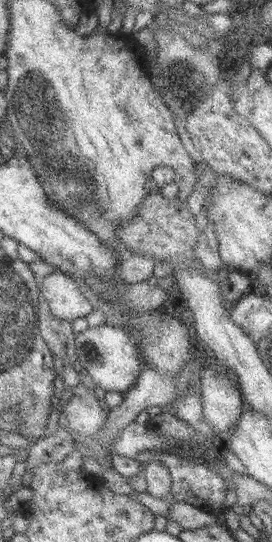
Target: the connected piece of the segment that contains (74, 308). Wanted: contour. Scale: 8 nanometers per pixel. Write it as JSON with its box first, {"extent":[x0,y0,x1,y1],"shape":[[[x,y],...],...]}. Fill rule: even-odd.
{"extent":[39,271,93,321],"shape":[[[55,271],[46,275],[39,286],[57,319],[73,321],[93,311],[90,300],[80,291],[78,281],[70,275]]]}

